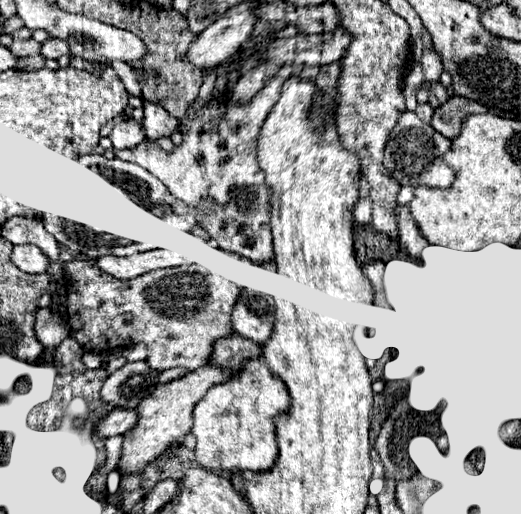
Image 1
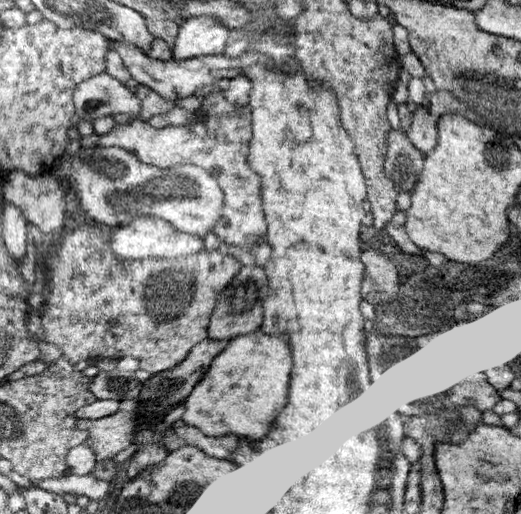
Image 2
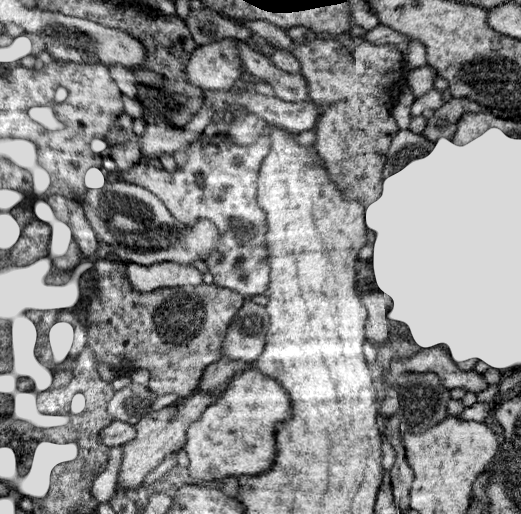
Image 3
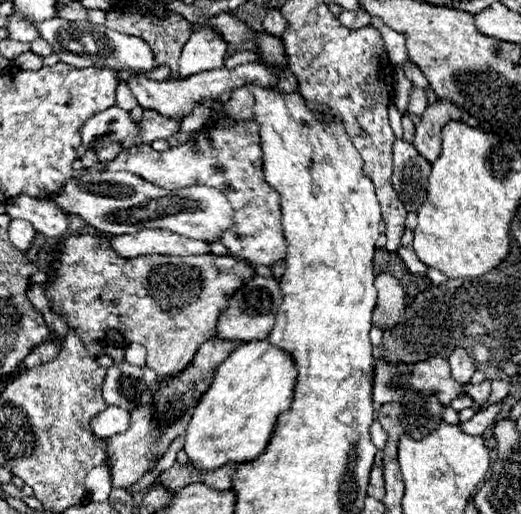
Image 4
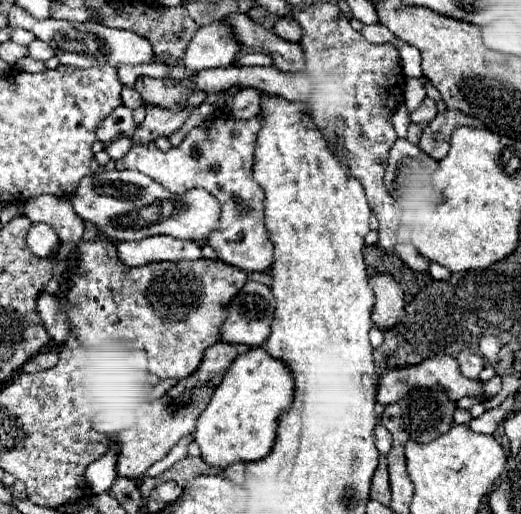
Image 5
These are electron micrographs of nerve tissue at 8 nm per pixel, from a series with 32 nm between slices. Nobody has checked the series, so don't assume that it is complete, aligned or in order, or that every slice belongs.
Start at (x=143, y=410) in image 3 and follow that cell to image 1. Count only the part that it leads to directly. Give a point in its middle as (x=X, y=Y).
(x=131, y=385)

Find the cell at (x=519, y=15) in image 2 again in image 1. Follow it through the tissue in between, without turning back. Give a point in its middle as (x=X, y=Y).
(x=501, y=20)

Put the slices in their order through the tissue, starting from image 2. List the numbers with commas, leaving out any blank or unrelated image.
2, 4, 5, 3, 1

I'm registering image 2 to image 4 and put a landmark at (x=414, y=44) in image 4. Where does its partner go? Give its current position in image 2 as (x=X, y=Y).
(x=416, y=38)

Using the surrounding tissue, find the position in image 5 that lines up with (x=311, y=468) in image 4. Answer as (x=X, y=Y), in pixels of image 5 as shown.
(x=312, y=473)

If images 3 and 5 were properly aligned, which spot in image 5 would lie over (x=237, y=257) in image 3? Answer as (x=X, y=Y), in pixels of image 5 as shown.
(x=237, y=232)

